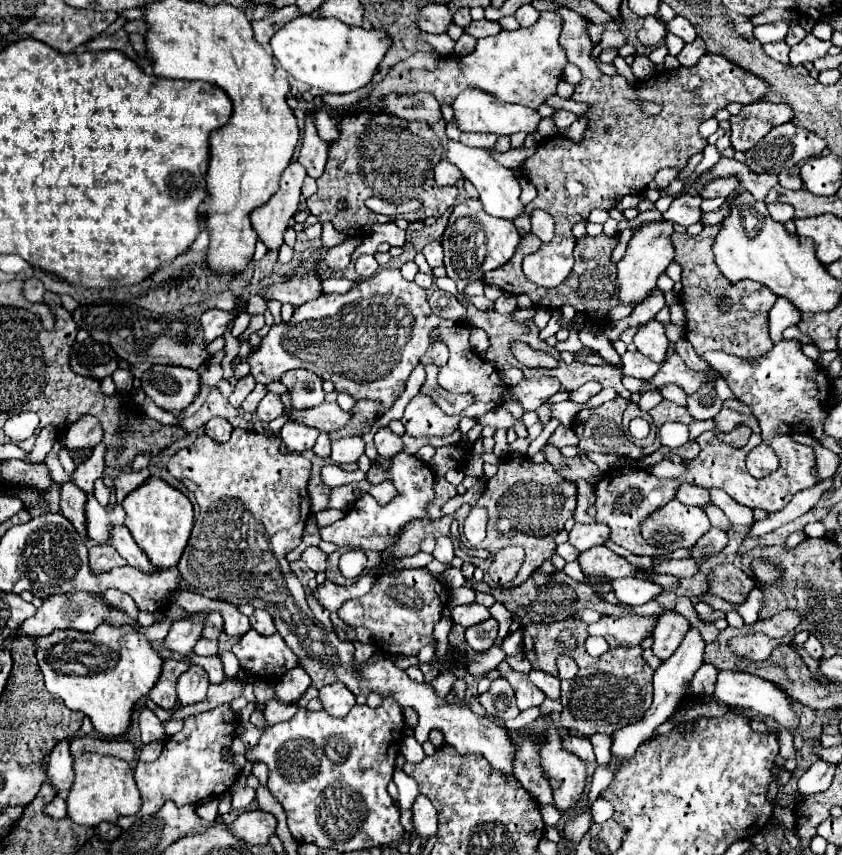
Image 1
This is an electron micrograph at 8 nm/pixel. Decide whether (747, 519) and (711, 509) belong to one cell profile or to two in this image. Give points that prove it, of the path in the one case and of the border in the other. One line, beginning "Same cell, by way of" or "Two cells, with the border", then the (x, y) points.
Two cells, with the border (712, 503), (715, 504), (715, 506), (718, 506), (721, 510), (723, 510), (723, 514), (727, 516), (729, 522), (731, 522), (731, 524), (733, 525)

